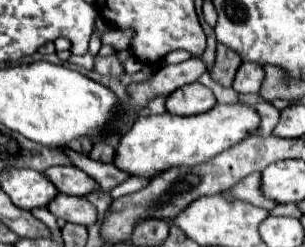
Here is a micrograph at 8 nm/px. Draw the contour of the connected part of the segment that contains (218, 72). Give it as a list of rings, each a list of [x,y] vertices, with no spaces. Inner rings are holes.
[[[217,44],[217,62],[209,72],[211,78],[217,84],[229,88],[233,84],[233,78],[235,78],[235,72],[239,70],[239,66],[241,66],[239,54],[235,54],[233,50],[227,50],[227,46],[223,46],[223,44]]]

